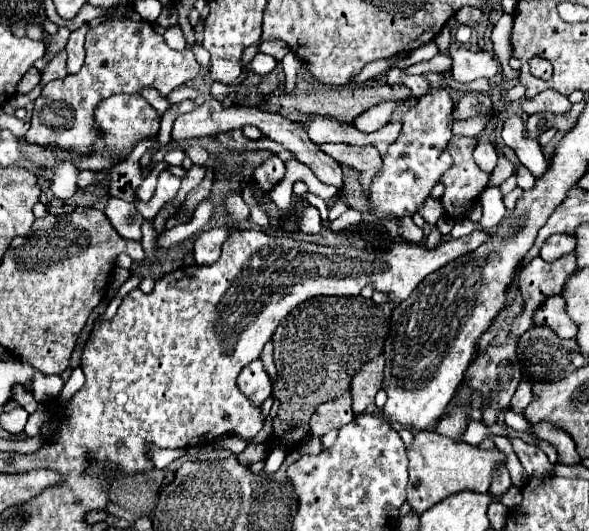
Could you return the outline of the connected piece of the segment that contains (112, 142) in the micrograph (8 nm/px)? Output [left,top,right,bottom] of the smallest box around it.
[96,95,160,153]

